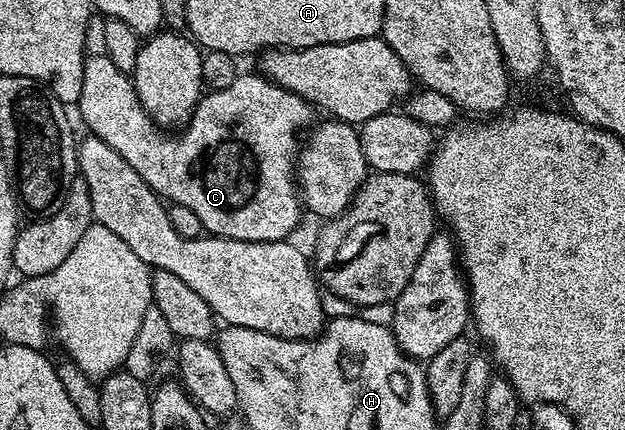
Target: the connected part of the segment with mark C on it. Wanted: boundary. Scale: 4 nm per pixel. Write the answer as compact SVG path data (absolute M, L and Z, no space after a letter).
M106 55L88 56L84 62L78 111L88 127L87 131L102 138L110 150L118 150L118 154L122 154L122 158L130 162L134 170L138 170L138 178L142 178L142 182L146 182L146 186L150 186L157 196L172 204L186 206L193 214L198 214L198 222L202 222L205 233L231 240L270 242L287 240L296 229L302 213L302 197L294 175L296 157L302 147L300 131L313 123L314 108L307 100L284 89L282 85L261 74L237 75L234 86L201 95L188 123L173 134L152 123L129 73L118 70L118 66L114 66Z

